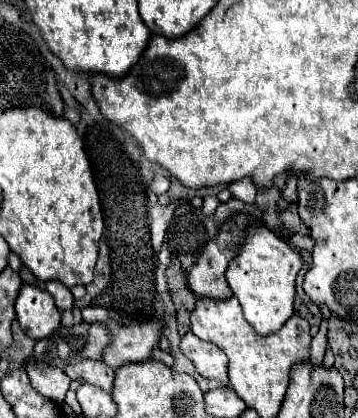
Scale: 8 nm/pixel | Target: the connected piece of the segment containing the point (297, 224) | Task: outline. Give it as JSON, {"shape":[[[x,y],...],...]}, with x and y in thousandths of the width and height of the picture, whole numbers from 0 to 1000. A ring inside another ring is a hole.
{"shape":[[[816,486],[788,514],[782,514],[782,533],[799,553],[821,553],[821,557],[866,557],[860,543],[849,538],[849,529],[832,514],[832,486]]]}

